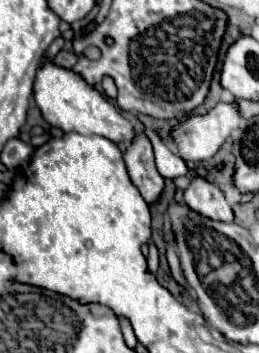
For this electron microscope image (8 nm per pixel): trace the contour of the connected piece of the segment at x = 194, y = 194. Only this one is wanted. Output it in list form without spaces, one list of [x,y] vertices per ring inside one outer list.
[[[202,176],[192,178],[190,188],[184,192],[184,204],[198,212],[200,216],[206,216],[210,220],[218,220],[218,222],[232,222],[232,208],[228,206],[222,190],[204,180]]]

